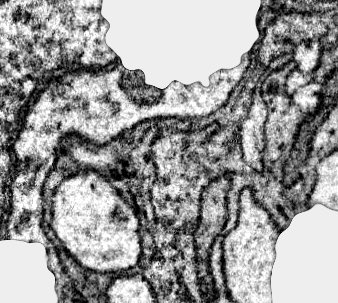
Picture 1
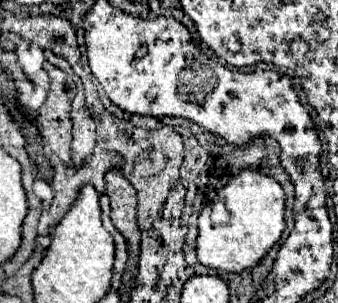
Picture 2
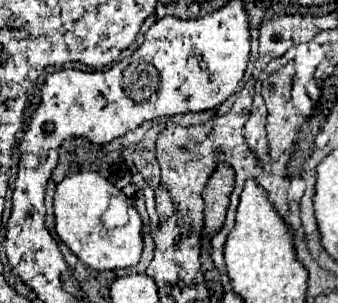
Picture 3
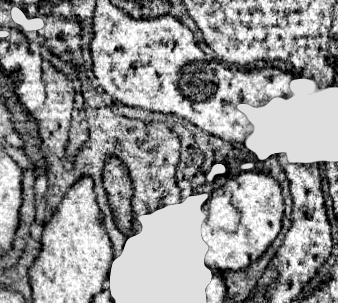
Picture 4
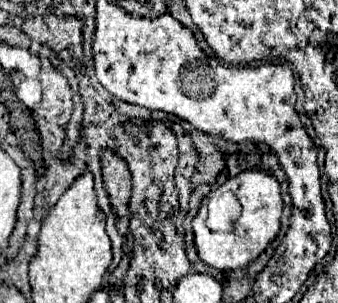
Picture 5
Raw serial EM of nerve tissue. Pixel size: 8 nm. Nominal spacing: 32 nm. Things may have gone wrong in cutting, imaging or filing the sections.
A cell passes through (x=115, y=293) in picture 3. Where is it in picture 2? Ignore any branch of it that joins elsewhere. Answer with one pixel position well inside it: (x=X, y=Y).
(x=205, y=295)

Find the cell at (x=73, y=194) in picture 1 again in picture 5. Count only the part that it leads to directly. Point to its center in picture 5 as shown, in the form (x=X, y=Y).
(x=234, y=224)

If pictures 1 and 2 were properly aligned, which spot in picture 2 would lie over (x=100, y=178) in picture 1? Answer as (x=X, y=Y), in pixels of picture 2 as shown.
(x=237, y=178)

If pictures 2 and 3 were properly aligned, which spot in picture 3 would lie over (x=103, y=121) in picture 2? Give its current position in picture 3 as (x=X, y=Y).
(x=234, y=121)

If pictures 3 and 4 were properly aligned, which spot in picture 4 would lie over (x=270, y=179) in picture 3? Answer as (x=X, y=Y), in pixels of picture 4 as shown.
(x=67, y=179)

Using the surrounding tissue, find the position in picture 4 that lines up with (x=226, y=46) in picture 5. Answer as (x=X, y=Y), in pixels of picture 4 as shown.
(x=226, y=46)

